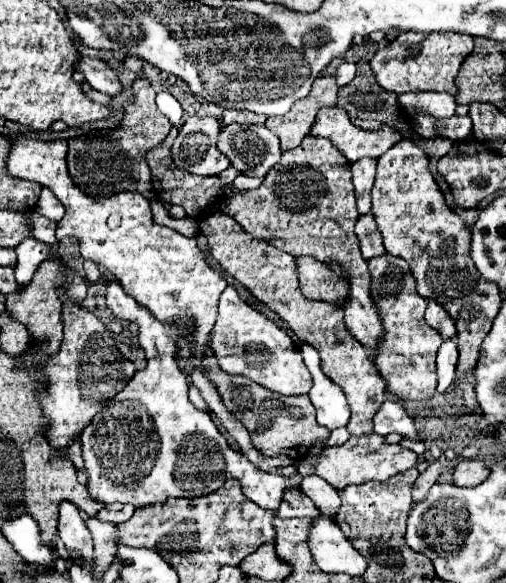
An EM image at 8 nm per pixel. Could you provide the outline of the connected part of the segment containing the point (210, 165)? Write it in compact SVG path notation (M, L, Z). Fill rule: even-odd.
M211 116L187 118L171 148L171 158L177 168L201 176L217 176L223 172L231 162L215 146L219 128L219 122Z

